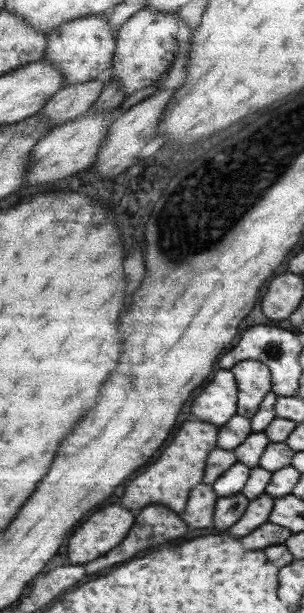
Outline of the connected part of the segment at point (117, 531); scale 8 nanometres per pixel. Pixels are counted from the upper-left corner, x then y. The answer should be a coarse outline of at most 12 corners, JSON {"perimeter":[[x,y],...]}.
{"perimeter":[[122,507],[92,515],[68,541],[80,565],[120,545],[134,515]]}

